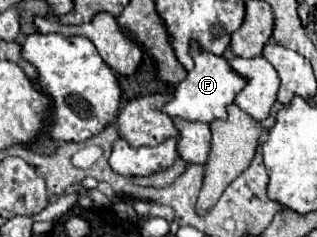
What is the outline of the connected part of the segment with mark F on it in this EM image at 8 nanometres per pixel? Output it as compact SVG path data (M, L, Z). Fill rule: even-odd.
M190 43L190 55L194 59L194 69L176 87L174 97L162 107L162 111L170 117L180 117L186 121L210 123L214 119L226 119L226 107L234 101L236 93L246 85L246 79L242 79L236 71L230 71L230 65L224 57L198 51L198 43Z

